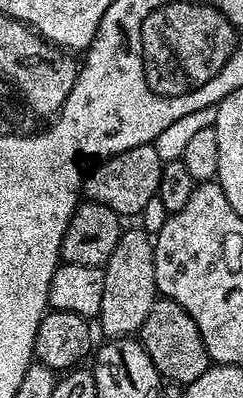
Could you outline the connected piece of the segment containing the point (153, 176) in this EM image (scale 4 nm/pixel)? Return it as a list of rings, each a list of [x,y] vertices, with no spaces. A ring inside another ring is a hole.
[[[155,144],[130,147],[130,151],[122,151],[113,157],[103,158],[95,166],[96,169],[84,179],[83,196],[94,203],[102,203],[102,207],[110,207],[110,211],[119,213],[121,218],[140,215],[146,203],[159,191],[159,179],[165,162],[161,161]]]

